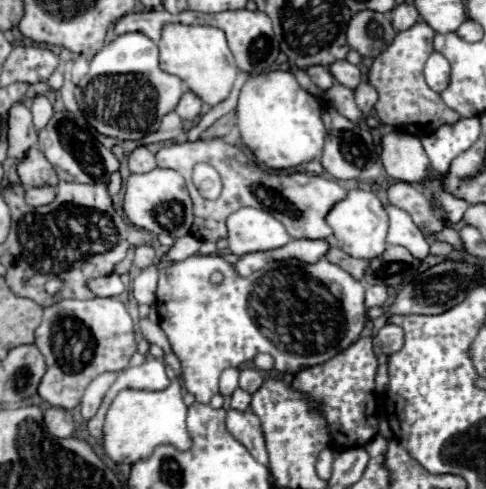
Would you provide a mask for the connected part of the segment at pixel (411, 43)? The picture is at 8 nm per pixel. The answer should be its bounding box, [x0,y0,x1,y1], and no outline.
[368,21,462,137]

